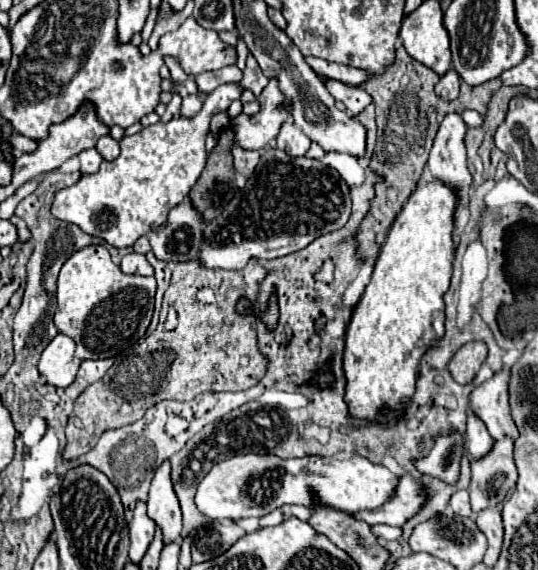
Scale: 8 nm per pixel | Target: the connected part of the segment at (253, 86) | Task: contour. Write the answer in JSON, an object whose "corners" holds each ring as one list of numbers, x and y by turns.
{"corners":[[250,54,246,60,246,68,244,68,244,78,240,80,240,84,248,90,254,92,254,96,260,96,262,88,268,84,268,78,260,72,260,66,256,64,256,58]]}

